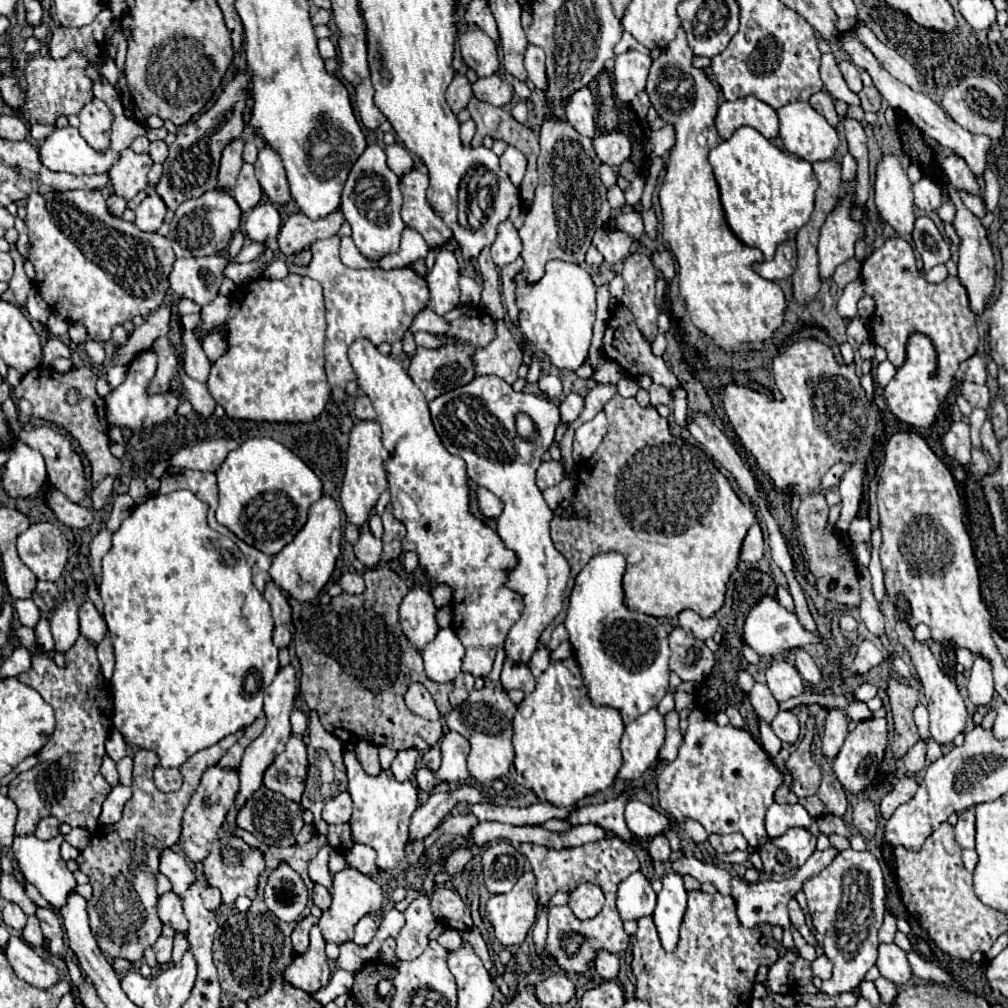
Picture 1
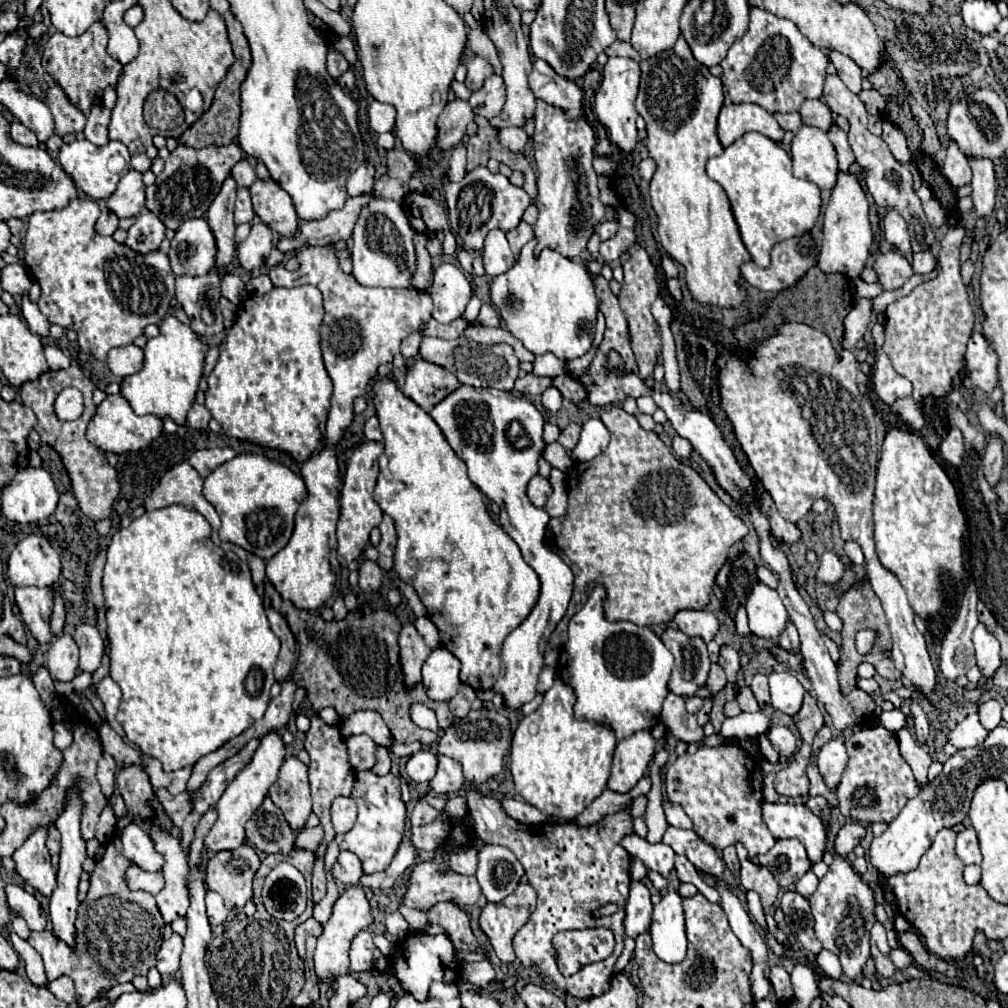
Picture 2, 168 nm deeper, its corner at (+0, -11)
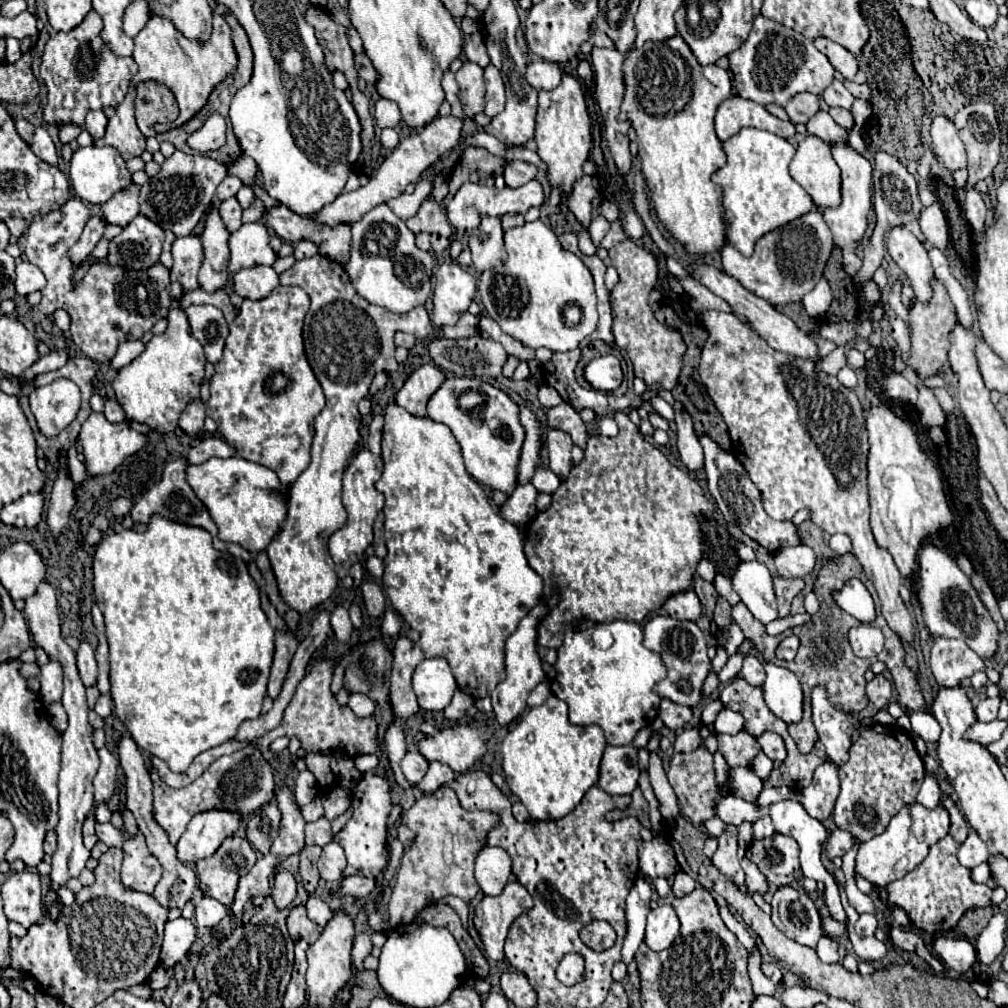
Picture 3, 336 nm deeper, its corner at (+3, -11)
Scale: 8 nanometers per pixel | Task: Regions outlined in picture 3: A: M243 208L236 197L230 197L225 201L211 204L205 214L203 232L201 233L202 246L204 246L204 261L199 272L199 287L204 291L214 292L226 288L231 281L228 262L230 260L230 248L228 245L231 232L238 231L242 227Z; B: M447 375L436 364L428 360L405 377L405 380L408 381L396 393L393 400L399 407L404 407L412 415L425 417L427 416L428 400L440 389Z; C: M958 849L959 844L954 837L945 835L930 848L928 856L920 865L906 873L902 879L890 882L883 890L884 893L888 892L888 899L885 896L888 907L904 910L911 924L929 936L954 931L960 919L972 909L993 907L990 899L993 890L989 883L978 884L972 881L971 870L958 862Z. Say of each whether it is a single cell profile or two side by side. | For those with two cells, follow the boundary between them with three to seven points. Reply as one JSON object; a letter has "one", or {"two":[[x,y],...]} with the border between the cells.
{"A":{"two":[[217,203],[219,215],[230,232]]},"B":"one","C":"one"}

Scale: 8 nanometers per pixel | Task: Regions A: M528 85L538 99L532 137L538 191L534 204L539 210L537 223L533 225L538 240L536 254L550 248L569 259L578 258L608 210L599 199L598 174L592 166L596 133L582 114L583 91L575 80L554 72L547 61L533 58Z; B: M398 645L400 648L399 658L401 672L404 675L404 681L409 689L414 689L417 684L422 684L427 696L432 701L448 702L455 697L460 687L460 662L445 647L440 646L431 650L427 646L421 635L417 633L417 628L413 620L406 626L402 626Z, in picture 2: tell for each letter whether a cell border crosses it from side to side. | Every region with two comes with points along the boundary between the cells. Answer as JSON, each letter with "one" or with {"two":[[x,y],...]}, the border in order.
{"A":{"two":[[538,99],[540,98],[562,108],[569,117],[576,118],[582,116]]},"B":{"two":[[432,650],[421,666],[420,683]]}}

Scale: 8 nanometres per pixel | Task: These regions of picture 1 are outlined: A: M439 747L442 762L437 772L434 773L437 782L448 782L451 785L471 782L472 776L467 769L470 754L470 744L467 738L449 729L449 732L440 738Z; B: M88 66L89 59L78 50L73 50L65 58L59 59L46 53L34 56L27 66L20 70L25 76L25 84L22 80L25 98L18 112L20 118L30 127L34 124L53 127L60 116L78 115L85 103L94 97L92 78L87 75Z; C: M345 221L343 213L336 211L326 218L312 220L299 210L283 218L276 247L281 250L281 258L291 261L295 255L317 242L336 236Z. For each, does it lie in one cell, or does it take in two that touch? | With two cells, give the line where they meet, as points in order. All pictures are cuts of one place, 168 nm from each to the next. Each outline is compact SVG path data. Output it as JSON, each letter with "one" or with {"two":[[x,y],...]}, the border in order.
{"A":"one","B":"one","C":"one"}

